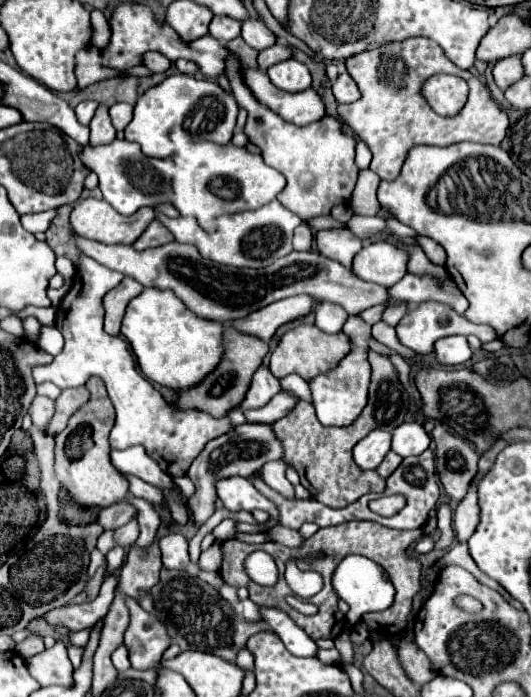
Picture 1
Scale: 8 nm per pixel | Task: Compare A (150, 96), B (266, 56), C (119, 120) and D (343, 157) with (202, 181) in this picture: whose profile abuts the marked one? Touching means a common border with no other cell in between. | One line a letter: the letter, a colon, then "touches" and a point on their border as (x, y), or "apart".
A: touches (212, 141)
B: apart
C: apart
D: touches (276, 170)

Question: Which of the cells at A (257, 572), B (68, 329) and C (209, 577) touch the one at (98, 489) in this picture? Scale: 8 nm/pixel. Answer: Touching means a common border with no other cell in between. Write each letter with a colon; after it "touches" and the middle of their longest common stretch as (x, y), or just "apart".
A: apart
B: touches (112, 404)
C: apart

